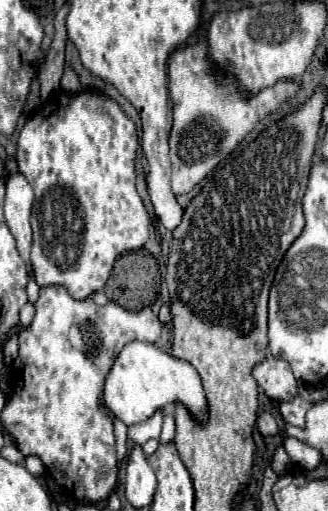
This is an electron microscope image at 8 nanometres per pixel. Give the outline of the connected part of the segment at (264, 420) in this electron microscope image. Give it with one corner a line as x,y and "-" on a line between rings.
263,412
259,418
257,418
257,428
263,436
275,436
277,434
277,422
275,418
269,414
269,412

